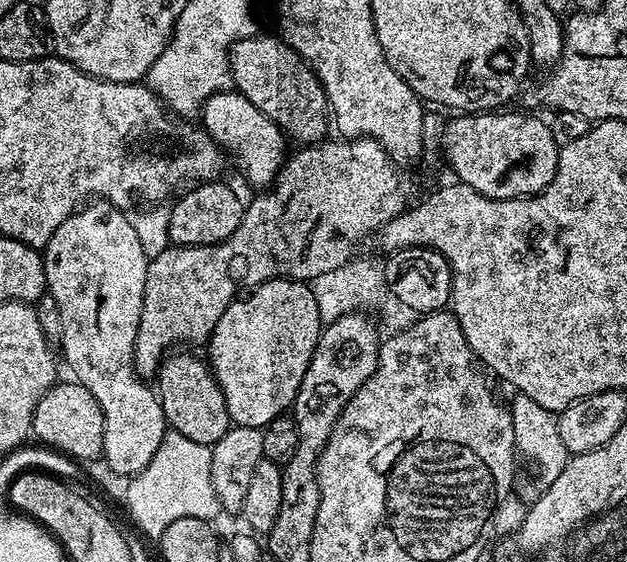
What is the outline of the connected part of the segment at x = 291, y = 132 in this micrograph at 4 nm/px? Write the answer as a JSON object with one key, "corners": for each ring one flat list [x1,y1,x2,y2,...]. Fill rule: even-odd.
{"corners":[[258,34,248,39,238,40,230,48,228,55,233,87,242,96,248,98,257,109,260,109,269,120,273,121,289,139,296,138,297,143,304,146,321,143,329,133,327,130,330,130,330,120,326,91,319,83,318,76,294,50,287,46,281,37,274,34,261,36]]}

